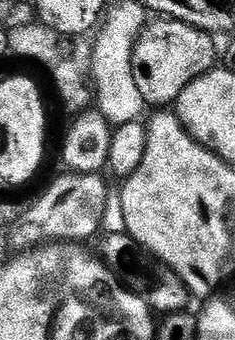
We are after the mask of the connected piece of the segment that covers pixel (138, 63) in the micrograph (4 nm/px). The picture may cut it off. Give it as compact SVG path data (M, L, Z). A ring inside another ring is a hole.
M158 19L149 27L143 29L141 37L134 43L134 54L132 55L132 79L136 79L136 88L150 107L170 107L178 100L178 96L196 79L200 79L205 73L215 68L219 60L219 50L214 50L214 37L202 29L192 27L183 21L172 21L169 19Z

